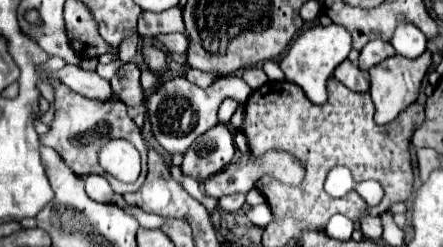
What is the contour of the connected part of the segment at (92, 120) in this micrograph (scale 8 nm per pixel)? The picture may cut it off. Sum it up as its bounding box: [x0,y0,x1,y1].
[40,79,146,195]

